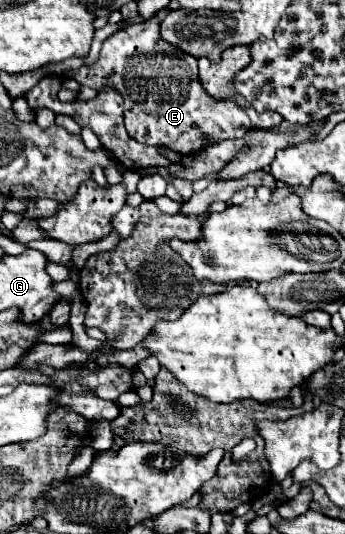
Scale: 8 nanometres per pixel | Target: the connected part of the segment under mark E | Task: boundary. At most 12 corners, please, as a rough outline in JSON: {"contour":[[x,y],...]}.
{"contour":[[155,17],[113,33],[75,77],[125,99],[127,133],[193,155],[249,117],[217,101]]}

